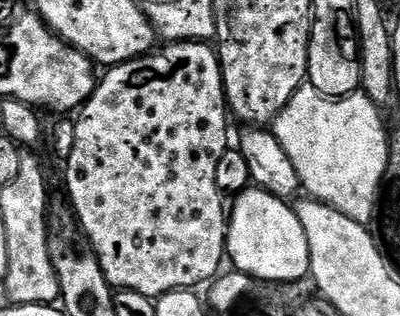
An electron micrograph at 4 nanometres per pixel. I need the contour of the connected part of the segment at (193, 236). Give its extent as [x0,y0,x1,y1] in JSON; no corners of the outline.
[64,41,230,299]

